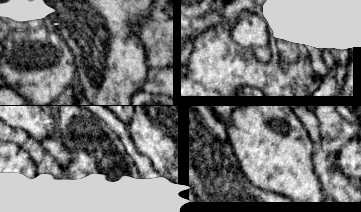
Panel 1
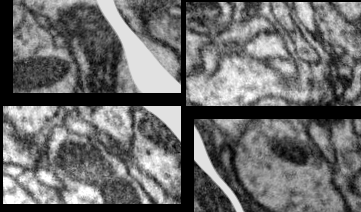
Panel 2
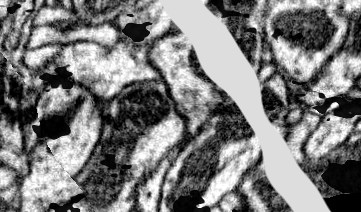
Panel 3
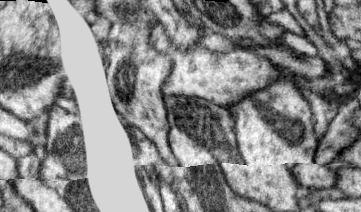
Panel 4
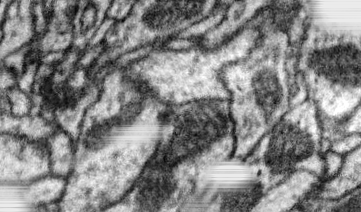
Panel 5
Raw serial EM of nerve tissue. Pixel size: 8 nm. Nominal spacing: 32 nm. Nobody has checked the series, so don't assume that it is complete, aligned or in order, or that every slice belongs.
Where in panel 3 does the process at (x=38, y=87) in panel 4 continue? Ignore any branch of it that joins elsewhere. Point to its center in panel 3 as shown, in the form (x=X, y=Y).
(x=305, y=28)

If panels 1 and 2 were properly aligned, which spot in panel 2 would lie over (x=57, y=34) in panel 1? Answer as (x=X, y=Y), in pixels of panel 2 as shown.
(x=66, y=50)

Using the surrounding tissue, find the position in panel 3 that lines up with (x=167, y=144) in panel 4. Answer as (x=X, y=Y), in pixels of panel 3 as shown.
(x=189, y=127)

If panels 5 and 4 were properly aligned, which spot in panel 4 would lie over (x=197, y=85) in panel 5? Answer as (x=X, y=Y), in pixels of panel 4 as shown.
(x=190, y=81)

